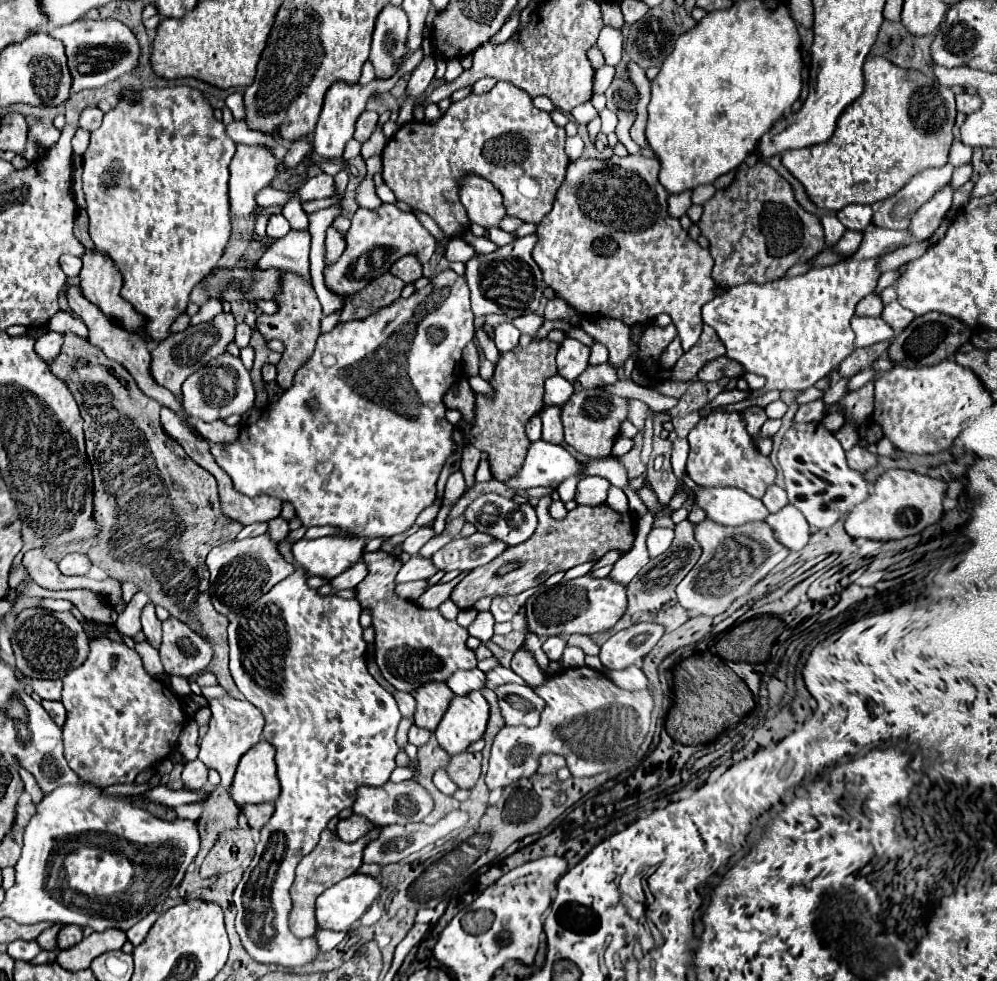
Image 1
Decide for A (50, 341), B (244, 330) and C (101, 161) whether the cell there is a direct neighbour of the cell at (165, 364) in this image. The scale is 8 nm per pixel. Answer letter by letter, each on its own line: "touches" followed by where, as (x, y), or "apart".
A: apart
B: touches (235, 332)
C: touches (161, 340)

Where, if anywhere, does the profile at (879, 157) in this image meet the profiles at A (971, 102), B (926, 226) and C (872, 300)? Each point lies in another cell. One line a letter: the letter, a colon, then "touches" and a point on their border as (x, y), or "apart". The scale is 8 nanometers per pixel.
A: touches (955, 104)
B: apart
C: apart

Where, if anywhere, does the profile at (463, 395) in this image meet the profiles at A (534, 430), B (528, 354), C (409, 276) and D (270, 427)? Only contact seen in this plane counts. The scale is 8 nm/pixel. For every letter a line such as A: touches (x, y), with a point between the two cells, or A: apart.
A: apart
B: touches (475, 409)
C: apart
D: touches (448, 391)

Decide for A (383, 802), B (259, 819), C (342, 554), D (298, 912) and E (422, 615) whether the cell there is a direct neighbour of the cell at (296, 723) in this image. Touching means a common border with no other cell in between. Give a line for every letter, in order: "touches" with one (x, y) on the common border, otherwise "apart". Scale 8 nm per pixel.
A: touches (367, 785)
B: touches (271, 816)
C: touches (297, 562)
D: touches (292, 885)
E: touches (359, 603)

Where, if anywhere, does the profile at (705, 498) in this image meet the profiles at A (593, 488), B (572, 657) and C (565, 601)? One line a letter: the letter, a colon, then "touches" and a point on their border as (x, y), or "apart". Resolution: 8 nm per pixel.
A: apart
B: apart
C: apart

